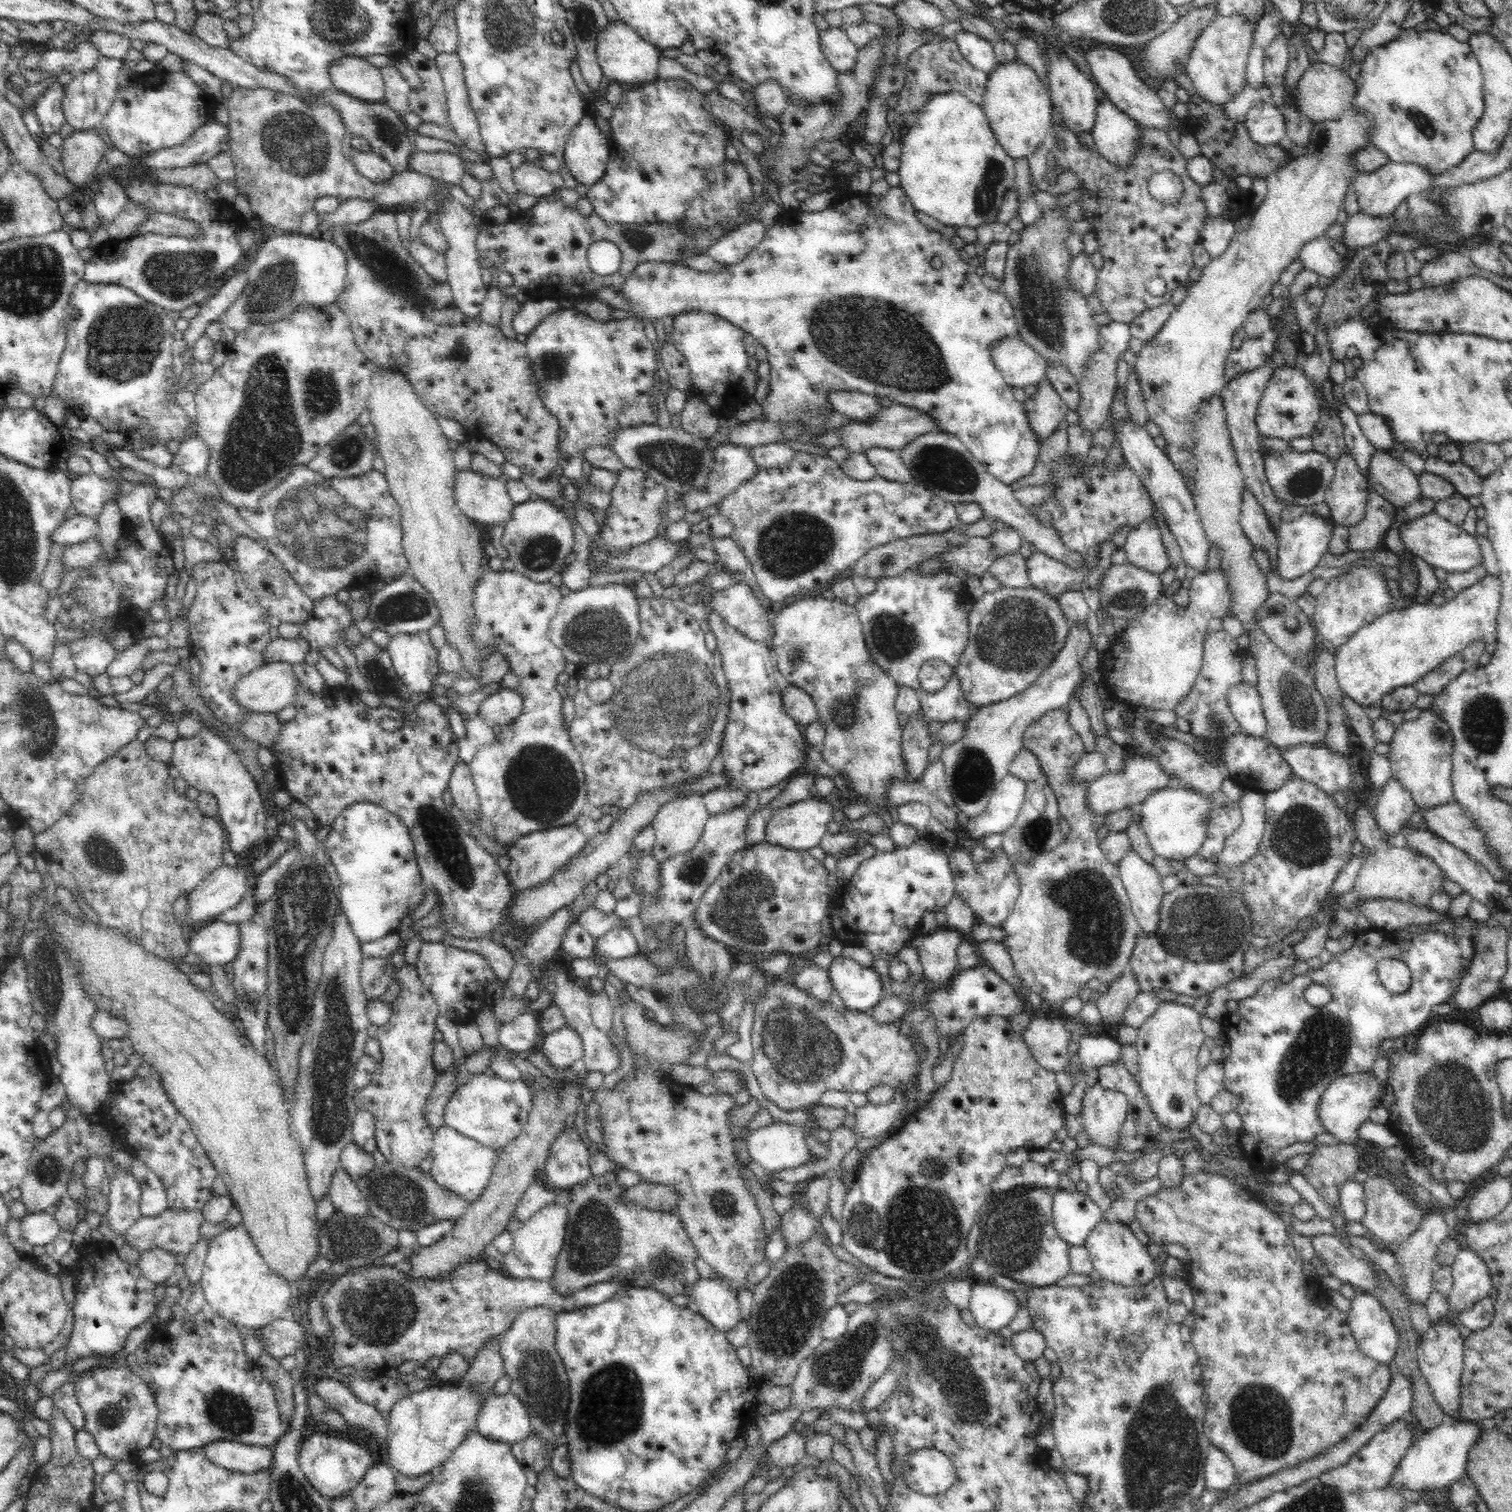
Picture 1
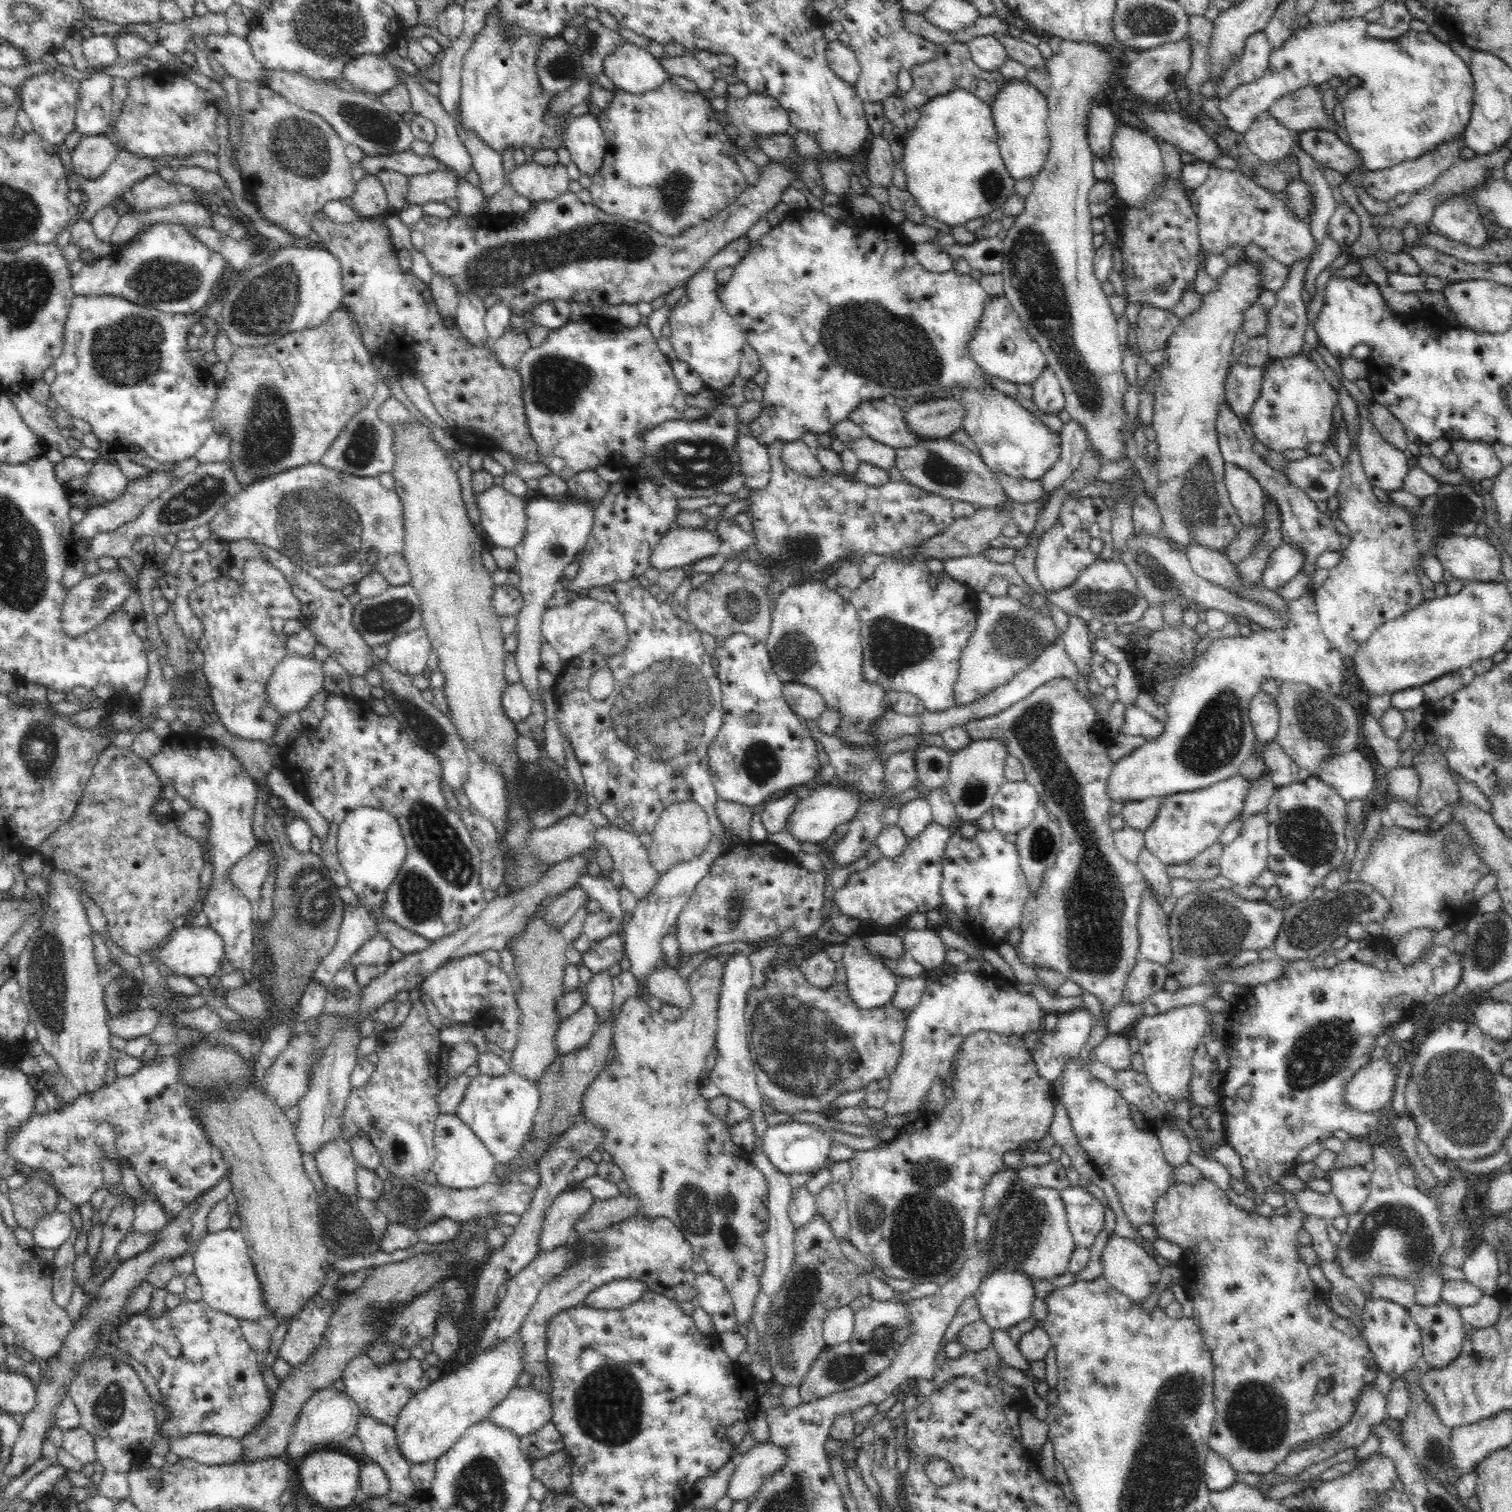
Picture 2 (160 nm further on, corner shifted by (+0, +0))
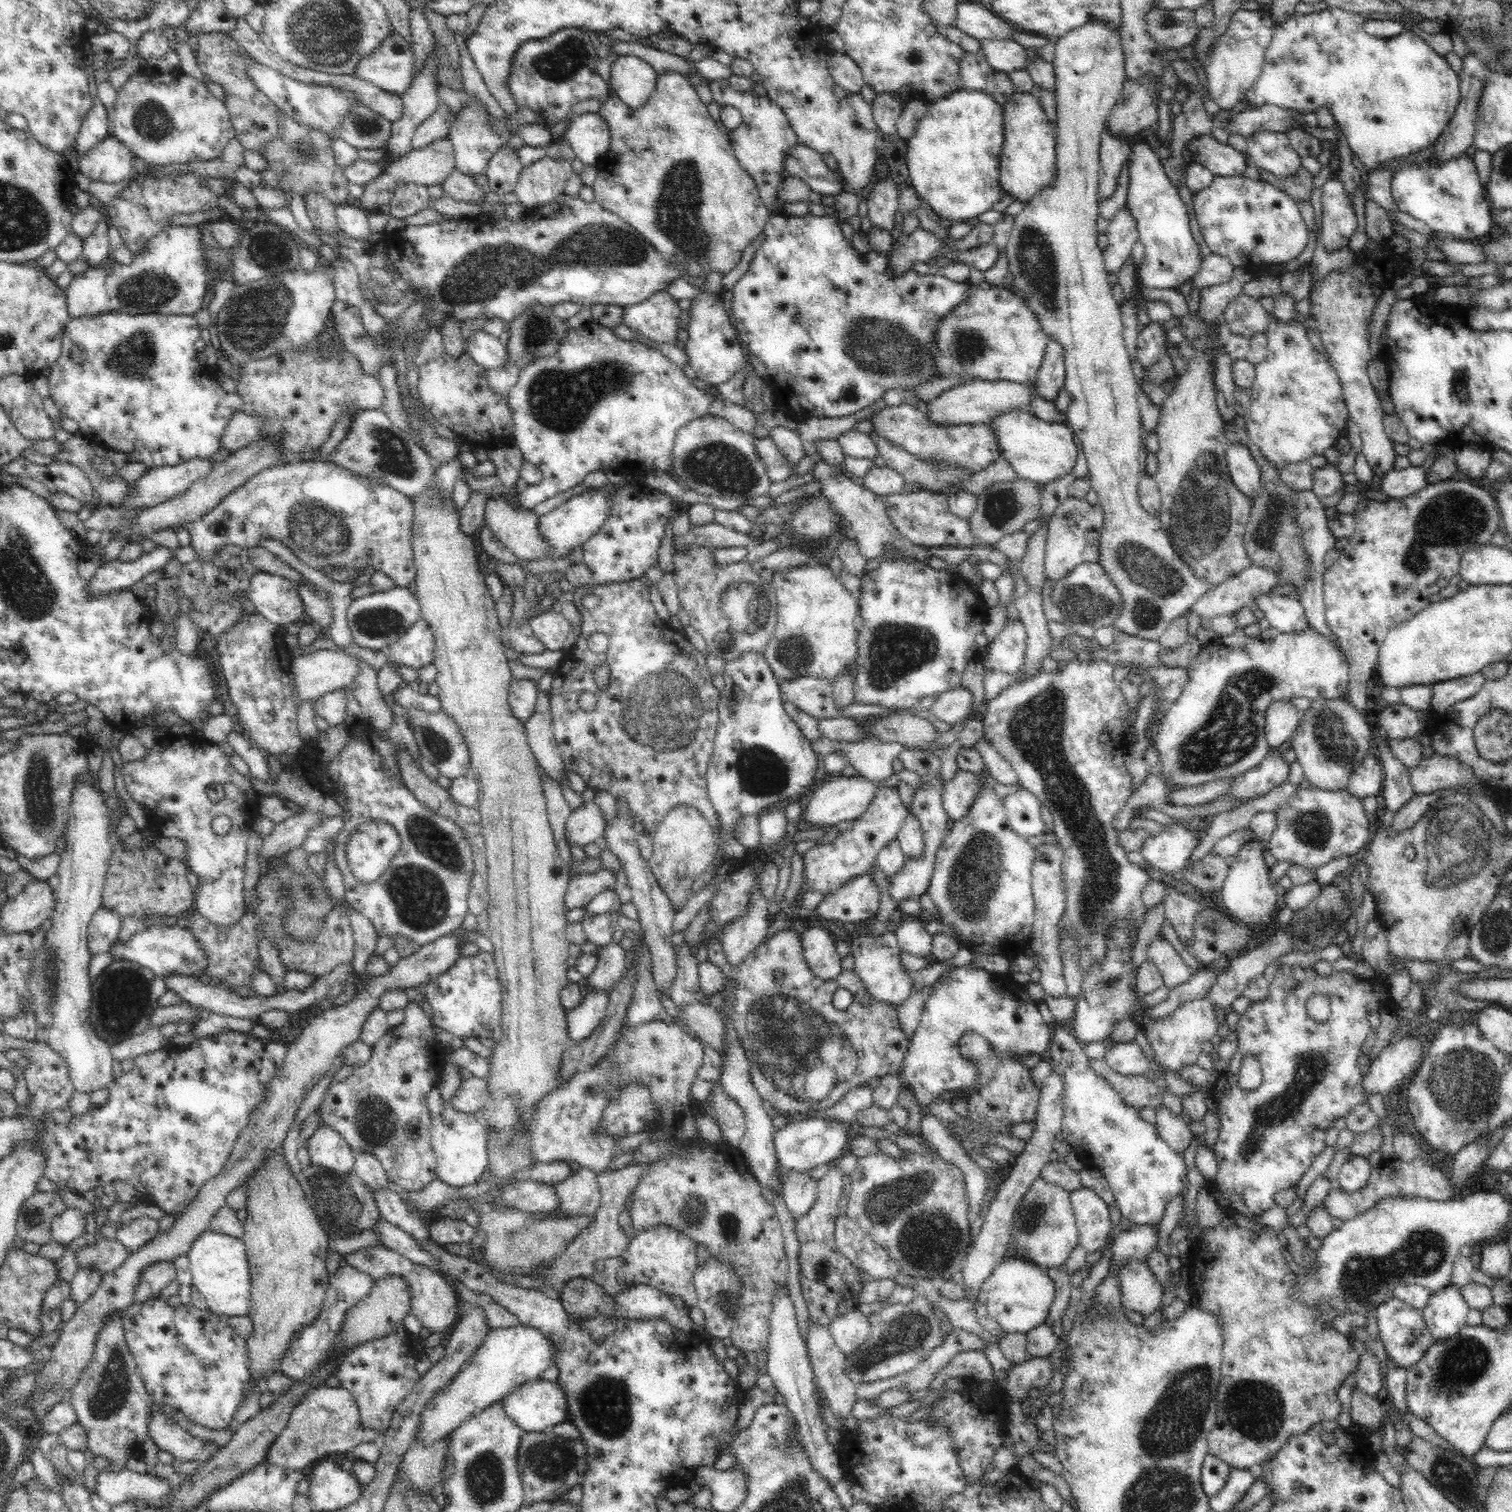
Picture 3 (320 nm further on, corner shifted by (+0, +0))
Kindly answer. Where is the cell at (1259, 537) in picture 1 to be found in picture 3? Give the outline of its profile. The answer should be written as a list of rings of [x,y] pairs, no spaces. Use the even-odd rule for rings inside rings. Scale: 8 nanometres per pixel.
[[[1234,442],[1227,448],[1227,462],[1234,485],[1242,495],[1254,500],[1261,490],[1262,475],[1260,464],[1256,462],[1248,444]]]

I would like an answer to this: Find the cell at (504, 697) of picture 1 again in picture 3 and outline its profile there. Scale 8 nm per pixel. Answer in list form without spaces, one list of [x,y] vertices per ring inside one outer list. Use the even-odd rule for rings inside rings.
[[[513,678],[508,692],[508,702],[515,718],[526,724],[532,718],[536,706],[538,689],[536,682],[526,678]]]

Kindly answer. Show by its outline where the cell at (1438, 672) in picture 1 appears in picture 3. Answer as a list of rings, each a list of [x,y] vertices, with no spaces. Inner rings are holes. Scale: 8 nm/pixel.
[[[1481,672],[1433,683],[1431,708],[1434,713],[1447,713],[1457,702],[1472,698],[1480,692],[1486,682]]]

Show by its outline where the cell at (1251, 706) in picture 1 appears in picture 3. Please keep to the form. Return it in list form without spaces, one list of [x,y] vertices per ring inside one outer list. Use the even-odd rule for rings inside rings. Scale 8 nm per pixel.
[[[1273,701],[1266,715],[1267,741],[1271,748],[1278,748],[1288,742],[1300,726],[1300,710],[1292,701]]]

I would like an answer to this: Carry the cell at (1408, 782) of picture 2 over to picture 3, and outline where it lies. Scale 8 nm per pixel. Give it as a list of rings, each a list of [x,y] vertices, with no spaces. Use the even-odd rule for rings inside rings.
[[[1433,752],[1410,769],[1415,794],[1432,794],[1444,789],[1469,787],[1478,780],[1475,772],[1463,762],[1446,754]]]

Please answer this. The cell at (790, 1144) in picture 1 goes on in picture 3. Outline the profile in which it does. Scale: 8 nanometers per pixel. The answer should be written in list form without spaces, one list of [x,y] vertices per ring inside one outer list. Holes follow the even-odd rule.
[[[797,1117],[774,1133],[775,1155],[785,1170],[808,1170],[818,1164],[833,1164],[846,1154],[849,1140],[857,1134],[854,1121],[845,1122],[839,1118]]]

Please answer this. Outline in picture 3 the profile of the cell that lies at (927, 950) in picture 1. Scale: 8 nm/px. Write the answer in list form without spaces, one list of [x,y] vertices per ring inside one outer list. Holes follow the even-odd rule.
[[[902,916],[904,921],[894,931],[899,948],[915,956],[931,956],[932,936],[925,930],[924,924],[913,916]]]

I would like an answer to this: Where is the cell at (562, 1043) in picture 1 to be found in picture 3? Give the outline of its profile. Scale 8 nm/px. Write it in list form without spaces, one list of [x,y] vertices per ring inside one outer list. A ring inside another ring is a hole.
[[[593,988],[576,1009],[567,1012],[571,1041],[582,1041],[596,1030],[606,1014],[609,1002],[610,991]]]

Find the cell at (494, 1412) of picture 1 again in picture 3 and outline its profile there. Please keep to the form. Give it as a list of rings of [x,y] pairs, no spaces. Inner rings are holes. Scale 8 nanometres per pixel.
[[[538,1378],[525,1382],[503,1399],[504,1413],[515,1421],[523,1432],[541,1432],[560,1425],[568,1418],[568,1399],[557,1381]]]

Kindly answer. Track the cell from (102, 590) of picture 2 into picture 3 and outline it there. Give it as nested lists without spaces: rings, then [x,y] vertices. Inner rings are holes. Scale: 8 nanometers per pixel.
[[[155,546],[151,552],[129,562],[118,559],[106,561],[96,569],[96,576],[90,580],[88,589],[94,595],[130,591],[134,584],[142,581],[150,572],[164,569],[175,556],[176,548]]]

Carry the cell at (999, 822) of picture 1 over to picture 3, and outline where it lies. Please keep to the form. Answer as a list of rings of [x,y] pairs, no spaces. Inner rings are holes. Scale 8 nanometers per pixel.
[[[1024,787],[1003,797],[1009,827],[1024,838],[1046,833],[1044,819],[1040,814],[1041,802]]]

